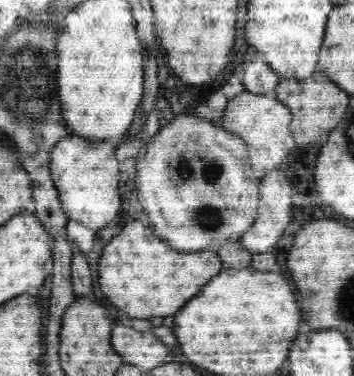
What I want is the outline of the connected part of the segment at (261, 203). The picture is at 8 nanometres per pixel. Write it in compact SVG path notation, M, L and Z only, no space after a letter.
M277 169L268 171L267 174L257 181L257 208L255 222L251 224L247 232L240 238L240 243L249 252L263 253L270 252L281 240L283 232L287 230L289 218L291 218L291 184L285 180L285 176Z

